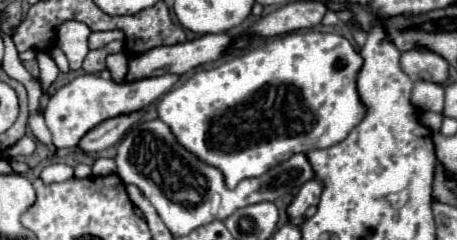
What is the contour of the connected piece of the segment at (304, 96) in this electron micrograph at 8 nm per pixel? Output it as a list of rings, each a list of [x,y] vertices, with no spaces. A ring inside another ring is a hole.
[[[292,32],[256,48],[248,54],[232,56],[220,66],[200,70],[182,86],[172,88],[158,102],[158,120],[166,122],[186,150],[208,166],[224,174],[228,188],[246,178],[258,178],[266,170],[290,158],[294,152],[310,152],[342,142],[366,114],[366,106],[356,90],[356,74],[362,68],[360,52],[338,34]]]

